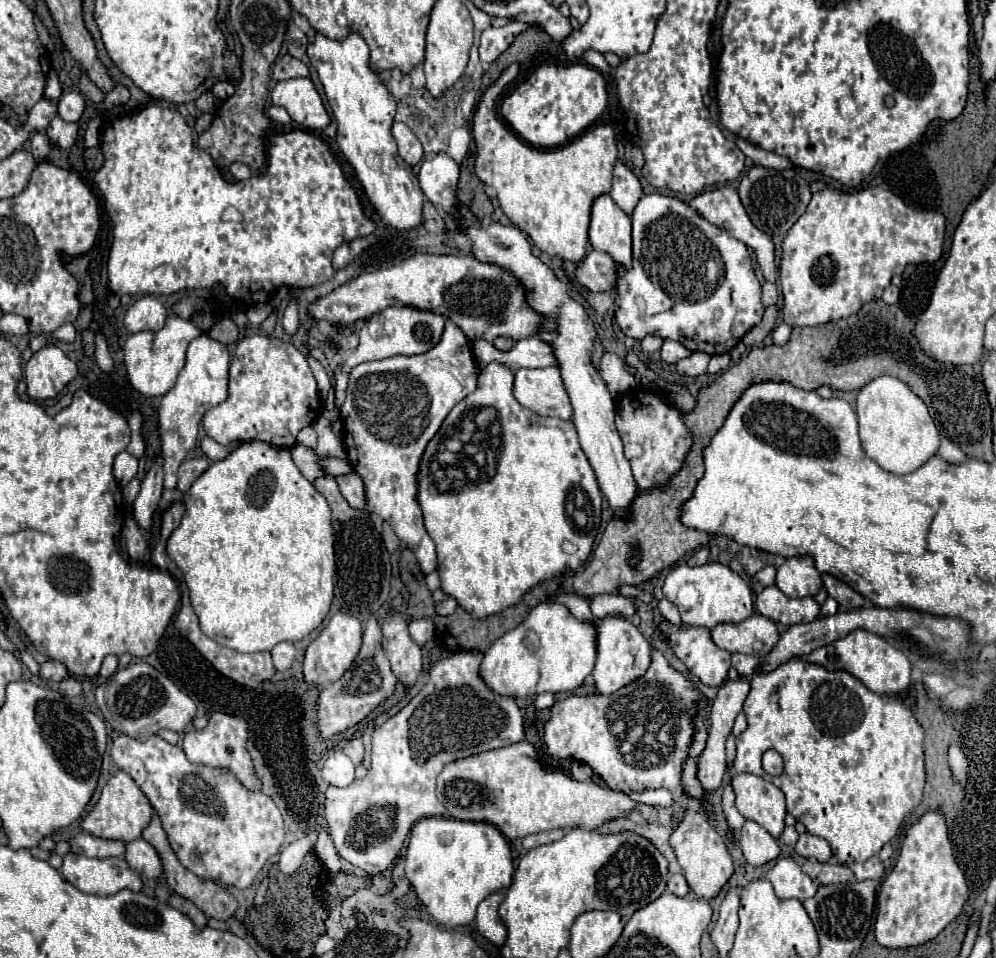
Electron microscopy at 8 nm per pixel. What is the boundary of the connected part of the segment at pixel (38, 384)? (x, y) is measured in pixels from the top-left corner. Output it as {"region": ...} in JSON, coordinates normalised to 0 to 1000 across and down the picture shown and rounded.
{"region":[[[44,361],[26,378],[24,395],[30,415],[54,415],[78,390],[76,380],[58,363]]]}

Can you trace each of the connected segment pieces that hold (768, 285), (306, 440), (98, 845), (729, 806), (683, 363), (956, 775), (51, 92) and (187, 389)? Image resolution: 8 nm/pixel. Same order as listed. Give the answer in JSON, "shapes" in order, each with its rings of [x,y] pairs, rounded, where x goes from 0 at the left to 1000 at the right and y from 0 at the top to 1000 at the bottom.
{"shapes":[[[[767,294],[767,299],[765,299],[765,317],[767,317],[767,322],[779,317],[779,313],[781,313],[779,299],[775,294]]],[[[307,445],[299,453],[299,463],[305,463],[307,468],[317,468],[317,449],[313,445]]],[[[78,871],[70,877],[74,891],[84,891],[90,896],[110,896],[110,894],[124,894],[127,881],[122,877],[106,877],[92,871]]],[[[729,820],[727,829],[725,829],[725,848],[727,848],[731,864],[735,868],[741,868],[749,854],[739,846],[739,841],[737,841],[737,825],[733,825],[733,820]]],[[[695,367],[693,372],[685,374],[685,376],[679,380],[679,386],[681,386],[683,390],[689,390],[689,392],[703,392],[703,390],[709,388],[711,378],[713,378],[713,372],[711,372],[711,370]]],[[[954,777],[954,781],[952,781],[952,797],[954,797],[954,804],[956,804],[958,816],[970,820],[972,814],[974,814],[974,810],[972,810],[974,791],[968,787],[968,783],[962,777]]],[[[52,73],[52,75],[48,77],[48,86],[46,86],[44,100],[50,102],[50,104],[58,104],[60,98],[62,98],[62,94],[60,94],[60,88],[58,88],[58,79],[56,79],[56,75]]],[[[203,349],[201,353],[197,353],[187,367],[187,380],[179,390],[177,401],[163,413],[161,424],[159,424],[159,451],[161,451],[161,459],[163,459],[163,472],[165,472],[165,509],[177,509],[177,493],[179,486],[183,484],[183,480],[187,478],[187,474],[197,466],[197,457],[199,457],[199,445],[203,441],[203,434],[209,426],[221,422],[227,418],[229,413],[229,382],[231,382],[231,370],[227,365],[225,359],[213,355],[209,349]]]]}

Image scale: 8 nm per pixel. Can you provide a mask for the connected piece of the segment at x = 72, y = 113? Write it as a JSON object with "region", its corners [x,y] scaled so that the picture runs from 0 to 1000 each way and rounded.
{"region":[[[66,96],[62,98],[58,106],[58,119],[62,119],[62,125],[66,127],[78,127],[84,117],[84,102],[78,96]]]}

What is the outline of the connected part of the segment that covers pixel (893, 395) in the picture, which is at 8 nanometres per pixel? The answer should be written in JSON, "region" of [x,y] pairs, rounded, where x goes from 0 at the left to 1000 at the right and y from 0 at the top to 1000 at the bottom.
{"region":[[[884,392],[869,401],[861,411],[859,430],[869,476],[896,495],[914,495],[942,472],[944,453],[930,422],[902,395]]]}

